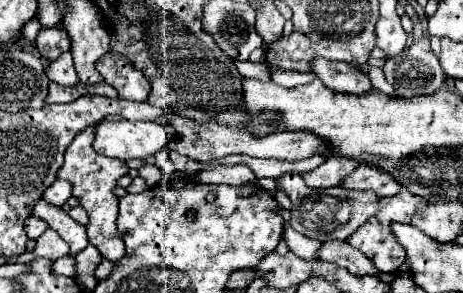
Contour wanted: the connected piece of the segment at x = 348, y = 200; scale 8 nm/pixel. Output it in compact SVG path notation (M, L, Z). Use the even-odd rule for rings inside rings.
M290 172L276 180L278 186L288 194L292 206L290 206L290 220L288 224L304 234L306 238L314 238L318 242L330 242L330 240L346 240L366 218L378 212L378 196L374 192L350 192L344 188L308 188L304 180Z

